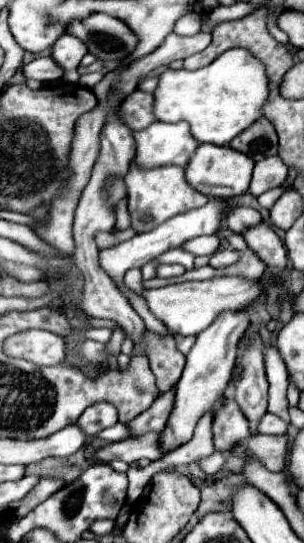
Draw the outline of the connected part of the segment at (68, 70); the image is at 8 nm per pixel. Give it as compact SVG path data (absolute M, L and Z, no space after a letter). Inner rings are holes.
M61 35L55 43L53 43L53 53L51 57L57 61L57 65L64 69L63 80L67 83L77 84L80 75L77 72L79 61L83 59L83 55L87 53L85 43L81 43L81 39L73 37L73 35Z

